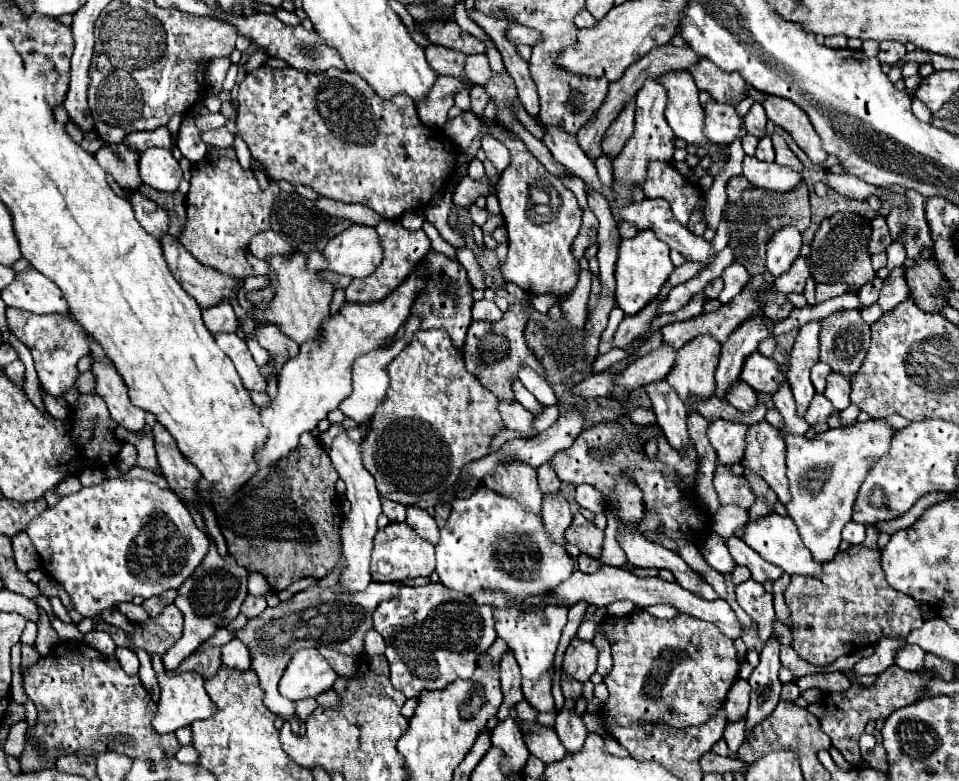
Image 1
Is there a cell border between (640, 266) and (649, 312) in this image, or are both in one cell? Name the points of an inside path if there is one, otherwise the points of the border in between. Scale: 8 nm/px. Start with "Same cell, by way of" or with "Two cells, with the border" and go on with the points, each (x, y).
Two cells, with the border (625, 315), (634, 316), (634, 314), (638, 314), (640, 310), (646, 308), (648, 304), (654, 302), (665, 285)

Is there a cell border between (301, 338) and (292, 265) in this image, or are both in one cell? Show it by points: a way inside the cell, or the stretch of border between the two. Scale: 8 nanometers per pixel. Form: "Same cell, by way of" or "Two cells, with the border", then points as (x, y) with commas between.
Same cell, by way of (286, 281)

